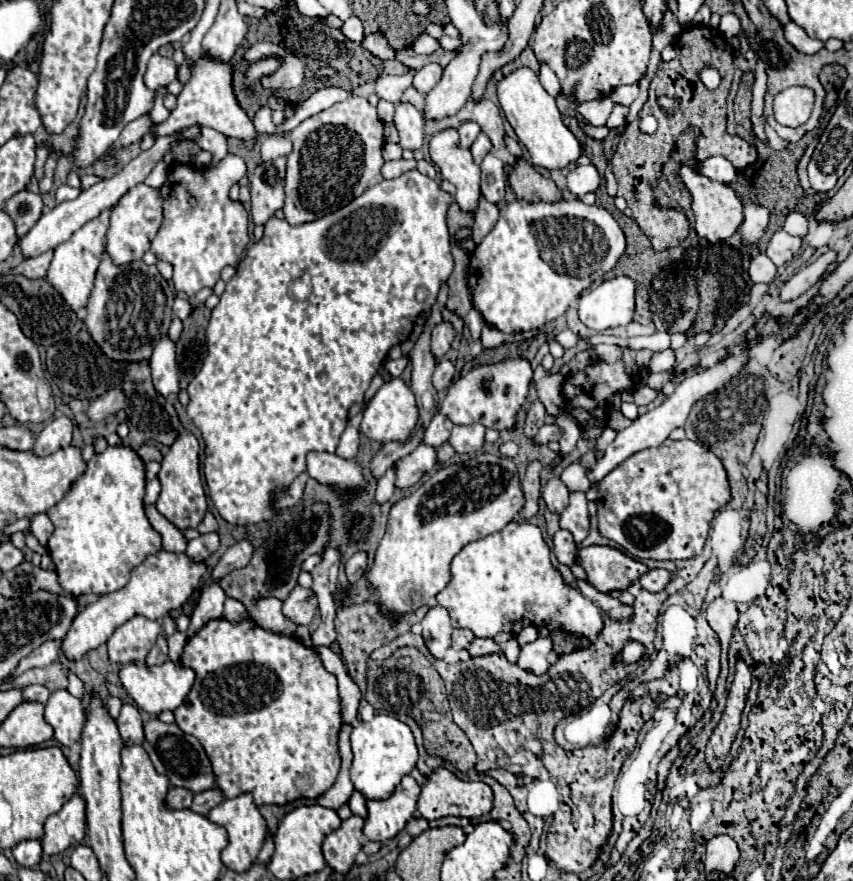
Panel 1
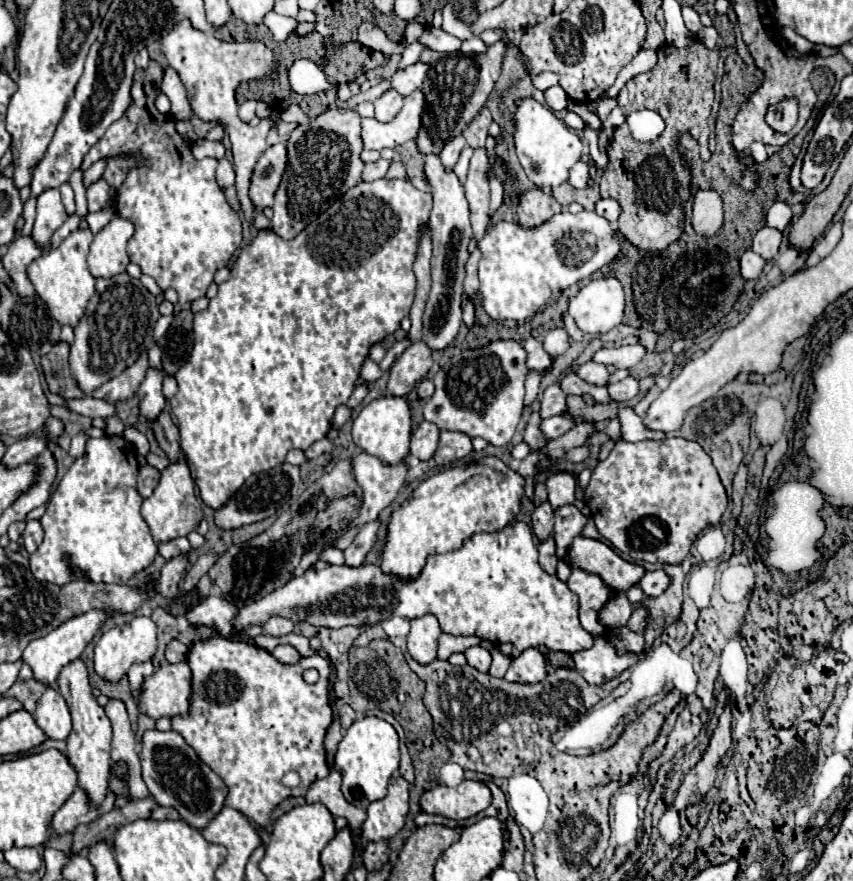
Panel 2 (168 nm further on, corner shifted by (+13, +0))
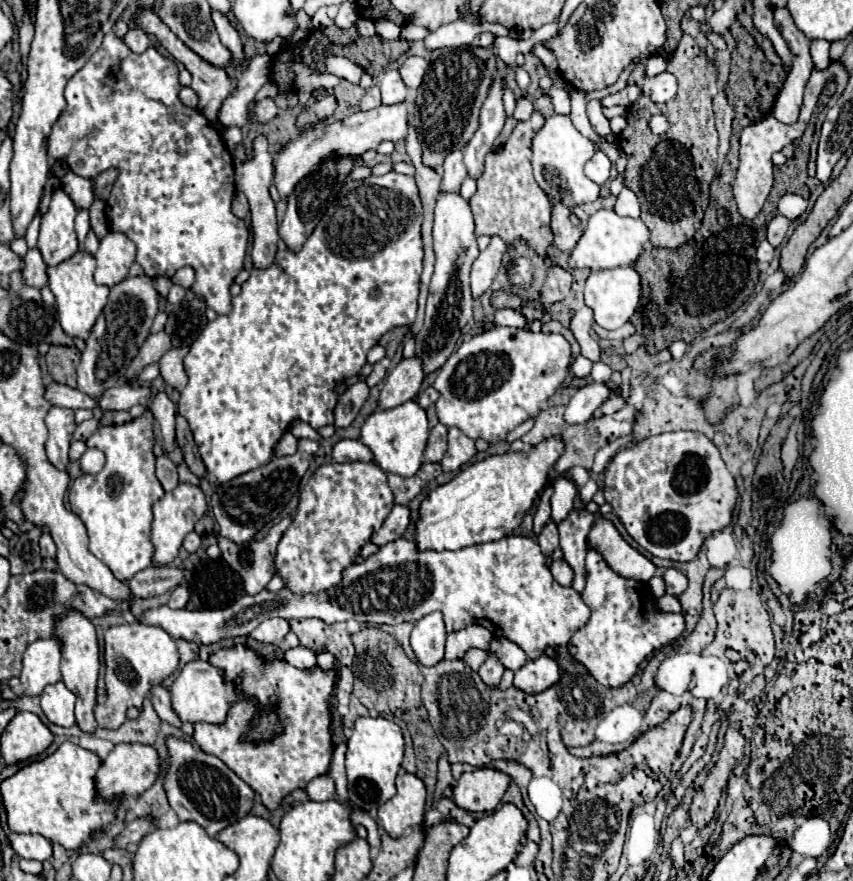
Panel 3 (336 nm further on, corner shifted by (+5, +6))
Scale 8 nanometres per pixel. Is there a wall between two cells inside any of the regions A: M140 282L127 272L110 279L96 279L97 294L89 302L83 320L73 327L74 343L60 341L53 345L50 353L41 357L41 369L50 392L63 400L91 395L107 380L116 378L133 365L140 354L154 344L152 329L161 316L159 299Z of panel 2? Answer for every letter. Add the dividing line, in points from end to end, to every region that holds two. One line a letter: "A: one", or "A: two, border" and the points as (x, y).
A: two, border (71, 345), (68, 350), (68, 370), (75, 384), (85, 394)

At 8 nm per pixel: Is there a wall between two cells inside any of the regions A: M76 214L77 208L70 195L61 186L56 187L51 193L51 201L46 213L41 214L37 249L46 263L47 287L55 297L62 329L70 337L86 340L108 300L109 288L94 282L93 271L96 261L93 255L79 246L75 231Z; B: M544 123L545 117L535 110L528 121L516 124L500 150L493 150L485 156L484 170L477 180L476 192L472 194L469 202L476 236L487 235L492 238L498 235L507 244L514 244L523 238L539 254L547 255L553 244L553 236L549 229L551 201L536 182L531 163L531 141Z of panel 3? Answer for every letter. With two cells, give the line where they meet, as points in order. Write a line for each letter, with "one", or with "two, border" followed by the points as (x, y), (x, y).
A: two, border (79, 246), (64, 260), (46, 266)
B: one

